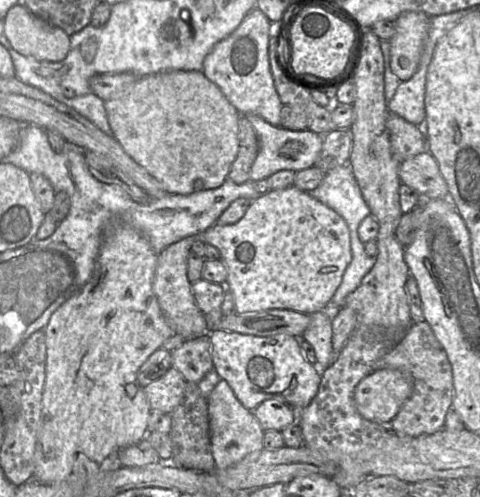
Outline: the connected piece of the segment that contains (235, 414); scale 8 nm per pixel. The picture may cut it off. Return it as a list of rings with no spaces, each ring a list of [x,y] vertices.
[[[221,379],[207,398],[210,422],[210,441],[216,469],[224,470],[247,455],[264,448],[265,430],[254,412],[247,409],[236,397],[229,383]]]

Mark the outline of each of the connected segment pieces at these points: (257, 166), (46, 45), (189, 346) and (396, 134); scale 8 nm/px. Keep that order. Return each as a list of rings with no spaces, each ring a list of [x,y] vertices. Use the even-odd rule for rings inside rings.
[[[254,114],[244,116],[252,124],[259,140],[259,152],[251,169],[252,181],[267,179],[281,170],[298,172],[315,165],[322,149],[324,135],[311,130],[289,130],[281,126],[274,126]]]
[[[12,6],[3,19],[5,35],[21,55],[38,61],[61,61],[70,49],[70,37],[25,7]]]
[[[208,333],[186,340],[172,352],[172,367],[184,376],[187,382],[199,381],[212,369],[211,338]]]
[[[389,113],[386,127],[394,156],[399,162],[427,150],[427,139],[422,126],[414,125],[394,113]]]

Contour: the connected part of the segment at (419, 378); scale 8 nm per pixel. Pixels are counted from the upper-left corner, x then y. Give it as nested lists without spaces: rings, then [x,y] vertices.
[[[427,321],[412,323],[404,337],[392,346],[378,361],[376,370],[397,369],[409,373],[413,379],[413,390],[411,396],[401,407],[397,415],[389,424],[390,429],[400,435],[417,437],[421,435],[433,434],[444,427],[446,414],[452,407],[453,401],[453,375],[452,367],[447,354],[434,335]]]

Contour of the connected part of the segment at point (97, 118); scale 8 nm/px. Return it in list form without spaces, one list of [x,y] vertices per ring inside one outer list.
[[[59,87],[57,89],[57,95],[55,95],[55,100],[76,110],[79,114],[97,126],[102,132],[112,135],[104,106],[105,101],[100,99],[96,94],[89,93],[83,96],[67,98]]]

